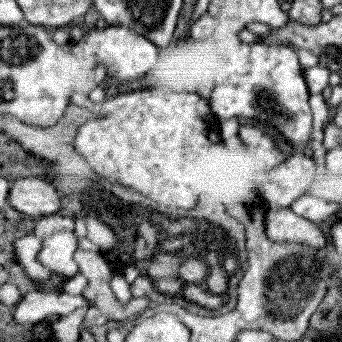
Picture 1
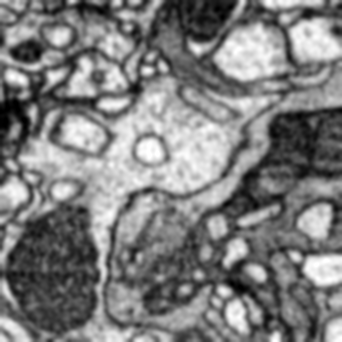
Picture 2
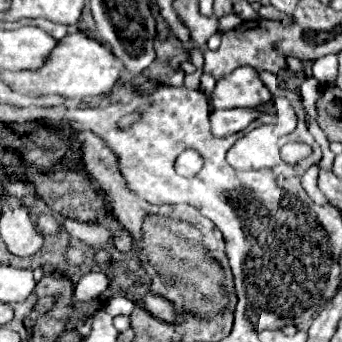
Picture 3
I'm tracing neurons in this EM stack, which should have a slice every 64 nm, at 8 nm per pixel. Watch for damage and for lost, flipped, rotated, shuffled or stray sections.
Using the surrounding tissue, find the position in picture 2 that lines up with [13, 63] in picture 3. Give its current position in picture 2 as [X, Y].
[327, 49]

